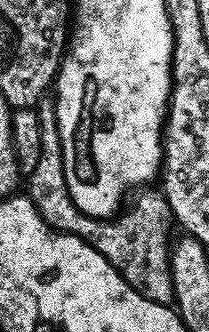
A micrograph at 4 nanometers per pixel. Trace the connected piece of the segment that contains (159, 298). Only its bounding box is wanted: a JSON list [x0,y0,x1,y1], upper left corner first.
[26,98,175,305]

